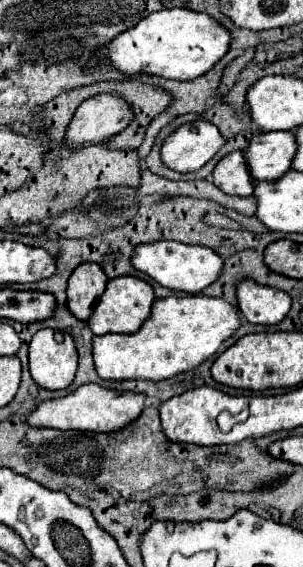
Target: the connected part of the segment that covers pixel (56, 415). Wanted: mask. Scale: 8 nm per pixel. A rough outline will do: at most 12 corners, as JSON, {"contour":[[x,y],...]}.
{"contour":[[83,384],[43,400],[31,428],[115,432],[145,394]]}

